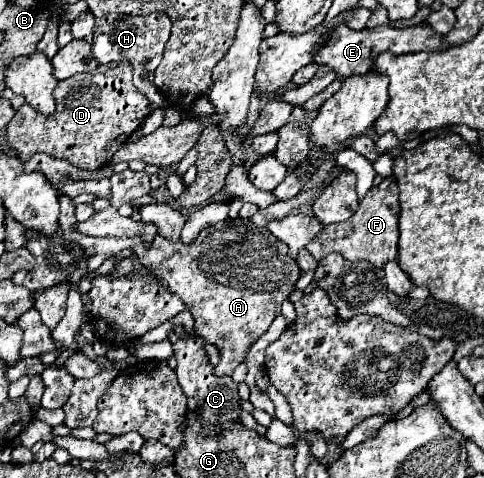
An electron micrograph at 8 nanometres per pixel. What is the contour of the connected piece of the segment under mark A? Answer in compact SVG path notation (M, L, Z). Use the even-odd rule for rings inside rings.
M227 219L227 221L221 221L221 223L217 223L217 225L213 225L213 227L207 227L207 229L203 229L201 233L199 233L199 237L195 239L195 243L191 243L191 245L185 245L185 243L181 243L181 241L167 241L165 237L155 237L155 241L151 243L151 245L147 245L147 249L143 249L143 241L139 241L137 243L137 251L133 251L135 253L135 257L137 257L137 261L139 261L139 265L141 267L145 267L149 273L153 273L171 293L175 293L183 303L185 303L185 309L189 309L191 311L191 315L193 315L193 319L195 319L195 325L193 325L193 331L195 331L195 335L197 337L203 337L207 343L211 343L211 345L215 345L217 347L217 351L219 351L219 365L215 367L215 375L233 375L233 371L235 371L235 367L239 365L239 363L243 363L245 361L245 357L247 357L247 353L249 353L249 349L257 343L257 339L269 329L269 325L273 323L273 319L281 313L281 303L289 297L289 293L295 289L295 283L297 283L297 279L301 277L301 269L299 269L299 265L297 265L297 261L295 259L291 259L289 255L287 255L287 245L283 245L283 241L279 241L279 239L275 239L271 233L267 233L267 229L257 229L249 219Z

